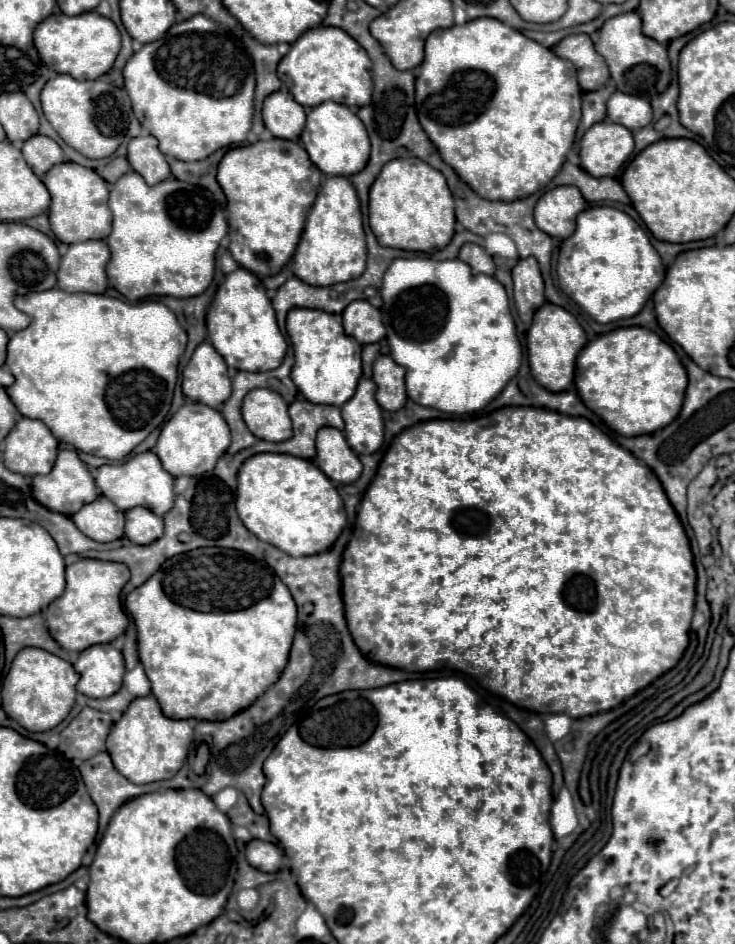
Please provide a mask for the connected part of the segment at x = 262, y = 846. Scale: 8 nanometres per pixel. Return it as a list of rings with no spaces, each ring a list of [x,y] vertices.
[[[252,839],[246,847],[246,859],[252,867],[266,871],[266,873],[276,873],[282,863],[282,851],[268,841]]]

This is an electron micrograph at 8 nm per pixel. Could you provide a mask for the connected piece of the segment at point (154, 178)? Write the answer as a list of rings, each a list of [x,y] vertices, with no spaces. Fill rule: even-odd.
[[[152,135],[134,137],[128,143],[128,163],[130,167],[144,177],[146,183],[154,185],[170,177],[170,167],[166,157],[158,149],[158,141]]]

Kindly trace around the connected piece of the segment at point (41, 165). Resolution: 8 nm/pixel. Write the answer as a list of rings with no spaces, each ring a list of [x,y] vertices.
[[[32,135],[22,143],[22,155],[34,175],[42,177],[50,167],[64,161],[64,153],[56,141],[44,135]]]

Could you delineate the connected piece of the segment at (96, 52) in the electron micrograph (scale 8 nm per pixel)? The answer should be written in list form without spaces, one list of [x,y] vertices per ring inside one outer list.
[[[88,11],[76,17],[52,13],[34,29],[34,45],[48,69],[56,73],[68,73],[74,79],[84,81],[98,79],[112,67],[120,51],[120,33],[110,19],[98,15],[96,11]]]

